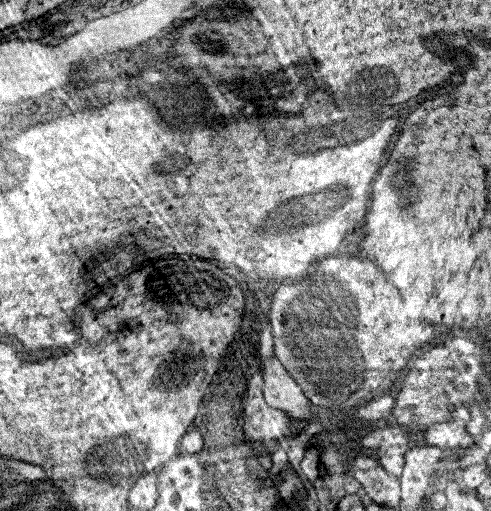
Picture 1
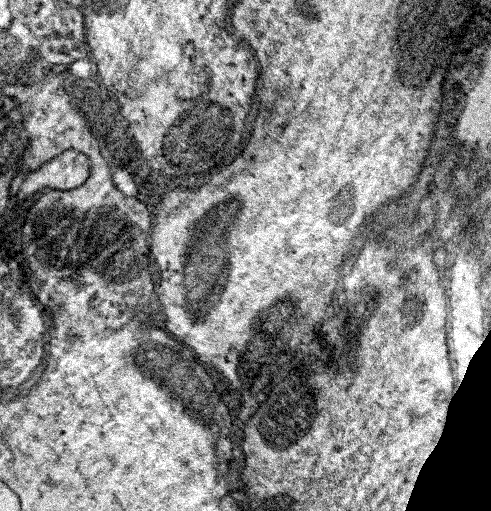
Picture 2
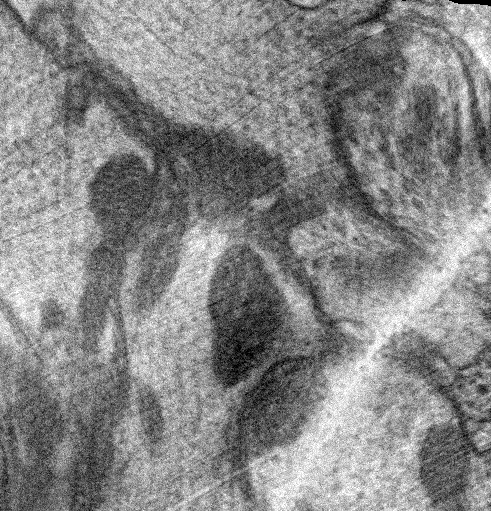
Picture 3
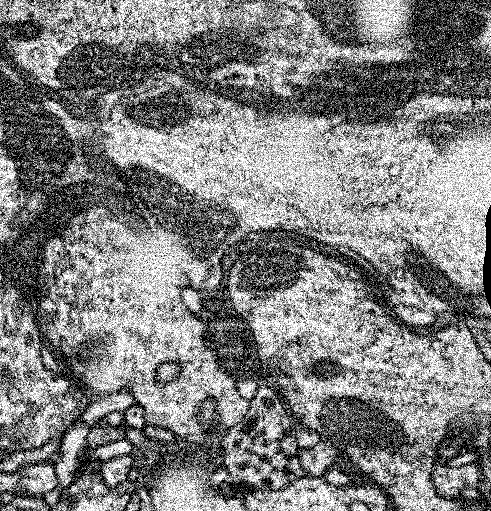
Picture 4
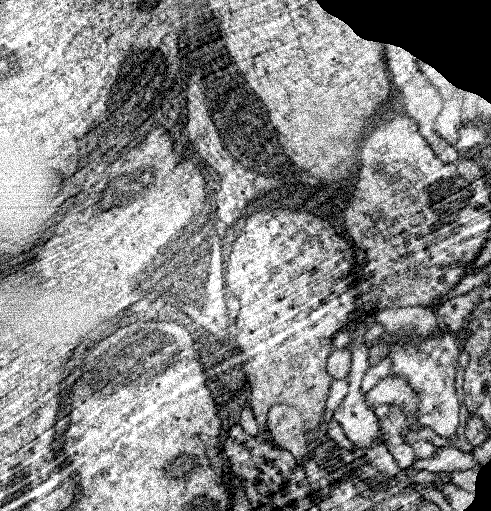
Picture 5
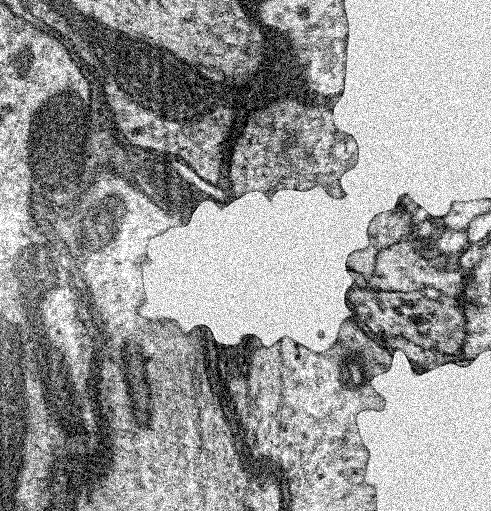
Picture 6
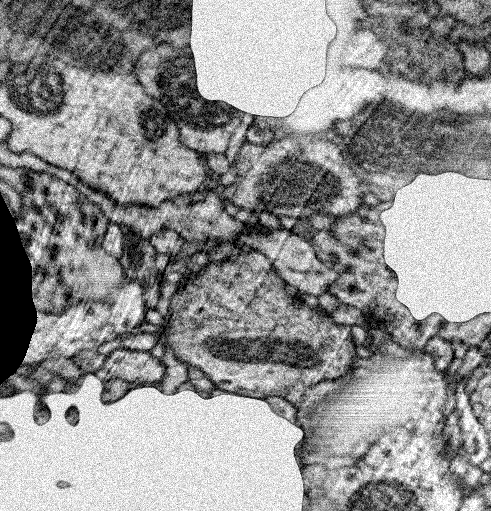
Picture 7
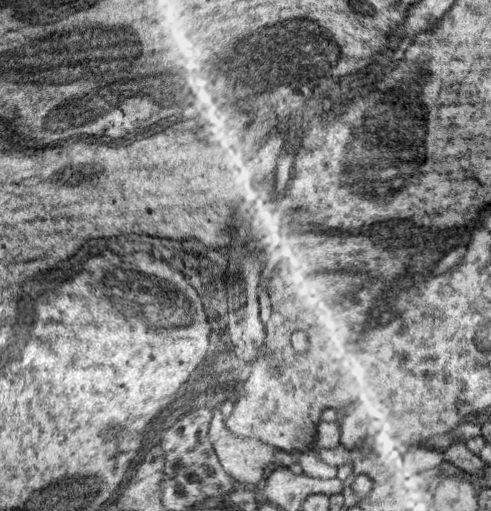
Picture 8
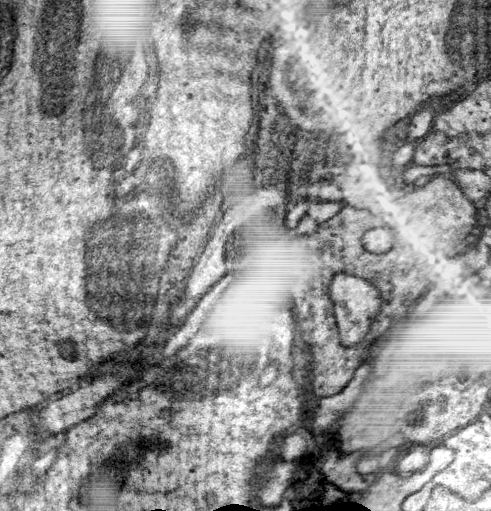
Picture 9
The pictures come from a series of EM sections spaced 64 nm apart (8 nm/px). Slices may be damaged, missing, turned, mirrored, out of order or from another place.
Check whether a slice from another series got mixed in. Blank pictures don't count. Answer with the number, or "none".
7

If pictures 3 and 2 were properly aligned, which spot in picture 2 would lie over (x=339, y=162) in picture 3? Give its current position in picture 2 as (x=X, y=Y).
(x=57, y=355)

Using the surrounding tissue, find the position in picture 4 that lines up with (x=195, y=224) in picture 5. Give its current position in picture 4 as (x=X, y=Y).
(x=156, y=188)

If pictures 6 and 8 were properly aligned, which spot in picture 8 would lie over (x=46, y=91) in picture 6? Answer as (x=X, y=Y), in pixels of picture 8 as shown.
(x=339, y=30)

